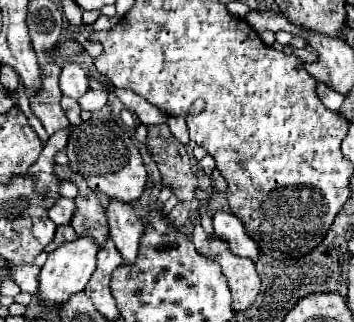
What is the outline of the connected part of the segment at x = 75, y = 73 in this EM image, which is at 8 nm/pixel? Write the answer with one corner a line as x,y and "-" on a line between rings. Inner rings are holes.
64,64
60,74
60,90
64,96
70,96
74,100
82,98
90,90
90,80
80,64

